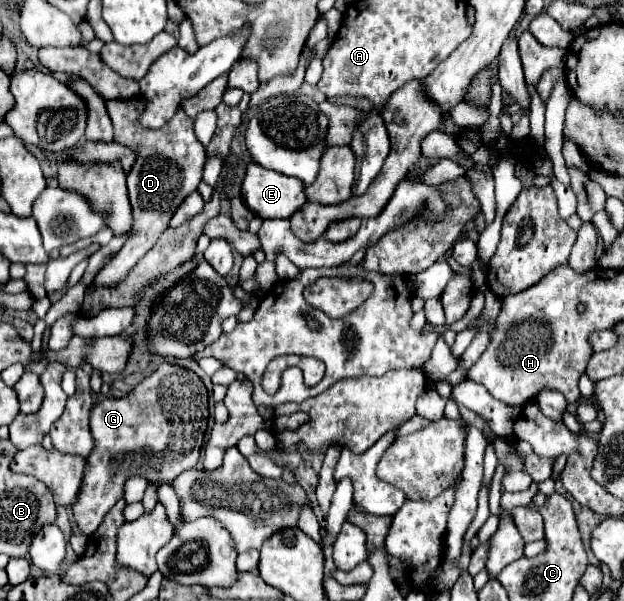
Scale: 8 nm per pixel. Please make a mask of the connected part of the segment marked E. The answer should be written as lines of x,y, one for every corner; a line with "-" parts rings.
254,161
246,167
240,193
244,205
262,219
288,219
306,203
302,181
262,169

